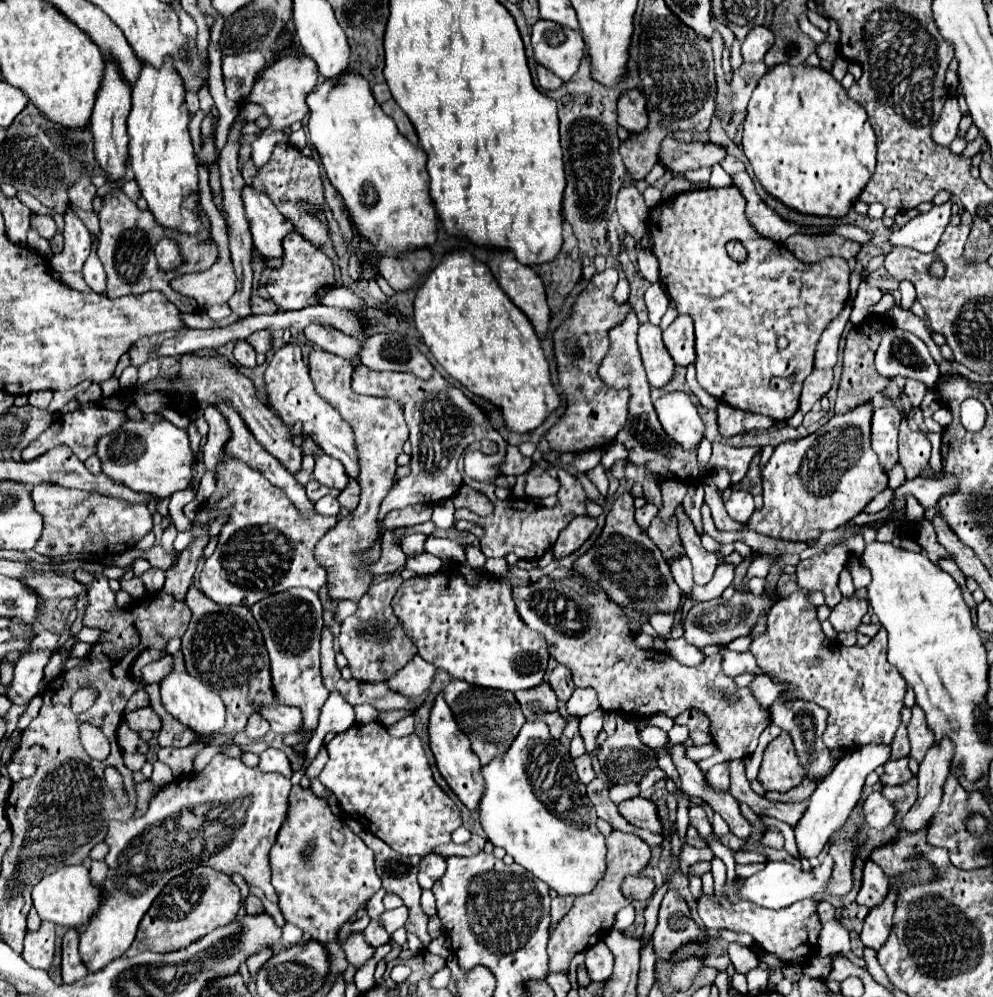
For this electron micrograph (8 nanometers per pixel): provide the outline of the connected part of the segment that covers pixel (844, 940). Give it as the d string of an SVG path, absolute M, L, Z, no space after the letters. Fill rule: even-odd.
M820 903L818 917L822 921L822 931L818 939L818 955L828 957L830 953L844 953L852 963L866 968L865 961L852 953L850 935L846 927L836 919L836 909L830 903Z

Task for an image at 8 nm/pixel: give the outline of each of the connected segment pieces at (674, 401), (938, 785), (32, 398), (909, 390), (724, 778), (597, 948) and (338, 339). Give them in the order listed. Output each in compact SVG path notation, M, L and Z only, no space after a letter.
M684 391L666 393L654 401L654 409L664 431L684 449L692 449L700 443L704 435L704 423L688 393Z
M944 739L940 745L932 745L932 749L926 753L924 761L920 763L918 771L918 801L910 809L910 813L904 817L900 829L904 831L918 831L924 829L928 819L936 813L942 801L942 787L950 773L952 765L952 753L956 751L956 745L952 741Z
M36 391L36 393L30 393L30 395L28 395L28 403L30 403L32 407L46 409L50 401L52 401L52 391Z
M906 379L906 385L904 385L904 393L910 399L914 406L920 406L920 401L924 399L928 387L924 383L918 383L918 381L912 381L912 379Z
M720 763L720 765L714 765L712 769L708 769L706 771L706 781L716 791L728 791L730 779L728 779L728 767L726 767L726 763Z
M604 941L586 949L586 969L592 981L606 981L612 975L612 951Z
M308 325L304 333L316 347L324 351L334 353L338 357L346 357L348 361L360 361L360 339L324 325Z

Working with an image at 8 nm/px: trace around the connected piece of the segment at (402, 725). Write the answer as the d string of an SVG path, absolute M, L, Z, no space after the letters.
M408 715L408 717L404 717L404 719L396 721L394 725L390 725L390 727L388 727L388 733L390 733L390 735L394 735L394 737L410 735L412 731L414 731L414 717L412 717L412 715Z

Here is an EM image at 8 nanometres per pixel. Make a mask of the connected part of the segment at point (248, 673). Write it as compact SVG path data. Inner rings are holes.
M190 587L186 595L186 605L192 611L188 631L182 637L182 655L186 661L186 671L208 683L208 687L220 695L226 707L226 725L210 735L200 735L196 743L182 749L164 747L158 751L158 761L166 763L176 779L184 779L192 773L194 759L198 751L208 747L208 741L218 735L238 735L246 727L246 719L256 711L256 705L276 705L276 695L272 695L272 675L268 673L268 651L262 639L262 631L252 617L248 607L222 607L208 601L200 589Z

